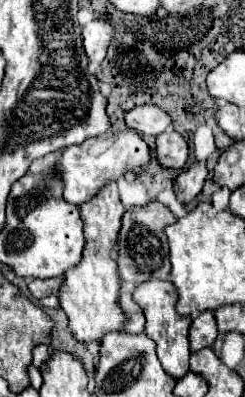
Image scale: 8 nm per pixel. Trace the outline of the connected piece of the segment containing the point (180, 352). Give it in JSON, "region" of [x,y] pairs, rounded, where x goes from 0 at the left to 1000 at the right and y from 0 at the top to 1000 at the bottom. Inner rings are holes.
{"region":[[[616,705],[616,710],[584,710],[576,720],[551,725],[543,736],[543,756],[576,771],[600,816],[592,816],[592,841],[641,866],[641,897],[657,907],[665,932],[706,947],[706,952],[747,952],[755,937],[771,937],[771,821],[780,821],[780,801],[731,796],[714,786],[714,761],[722,761],[722,730],[698,710],[673,705]]]}

